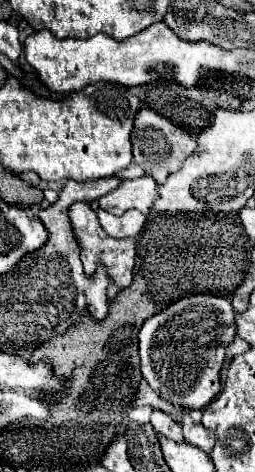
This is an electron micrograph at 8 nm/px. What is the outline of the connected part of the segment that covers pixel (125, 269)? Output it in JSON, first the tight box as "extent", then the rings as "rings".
{"extent":[68,202,136,288],"rings":[[[74,202],[68,210],[68,218],[70,218],[70,224],[72,224],[72,232],[76,236],[76,242],[80,246],[80,260],[84,264],[86,276],[92,278],[96,268],[104,266],[106,272],[108,272],[108,278],[116,286],[120,286],[120,288],[130,286],[132,276],[134,276],[134,264],[136,264],[136,242],[134,242],[134,238],[112,238],[112,236],[108,236],[102,230],[96,212],[86,202]]]}

